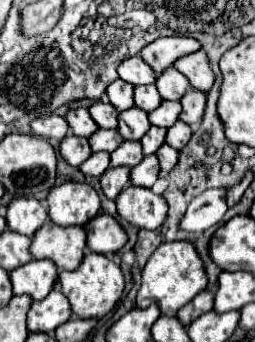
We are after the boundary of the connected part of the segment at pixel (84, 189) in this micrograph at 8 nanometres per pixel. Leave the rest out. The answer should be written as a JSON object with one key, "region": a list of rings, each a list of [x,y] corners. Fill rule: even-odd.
{"region":[[[65,181],[47,195],[49,219],[61,227],[85,225],[99,213],[99,195],[87,183]]]}

